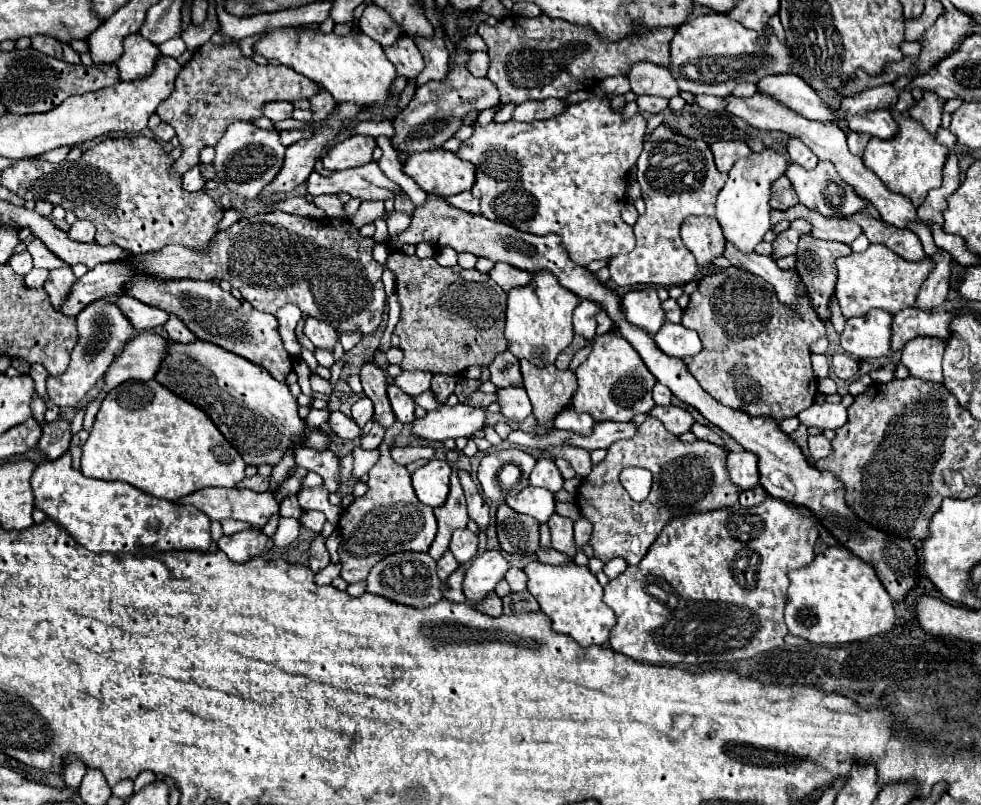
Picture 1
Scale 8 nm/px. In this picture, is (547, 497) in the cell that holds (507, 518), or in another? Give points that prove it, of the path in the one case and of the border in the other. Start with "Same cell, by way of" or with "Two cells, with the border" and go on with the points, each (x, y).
Two cells, with the border (505, 501), (505, 503), (508, 504), (510, 508), (512, 508), (512, 510), (515, 510), (517, 513), (520, 514), (531, 516), (541, 524)

